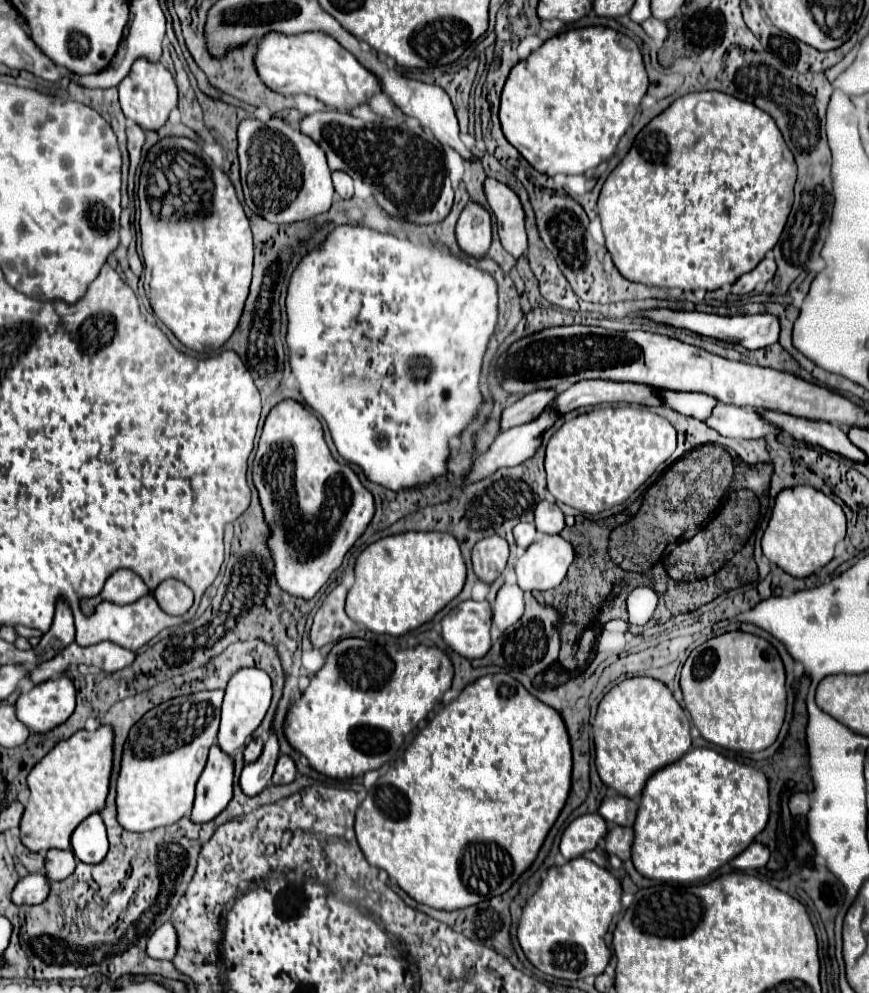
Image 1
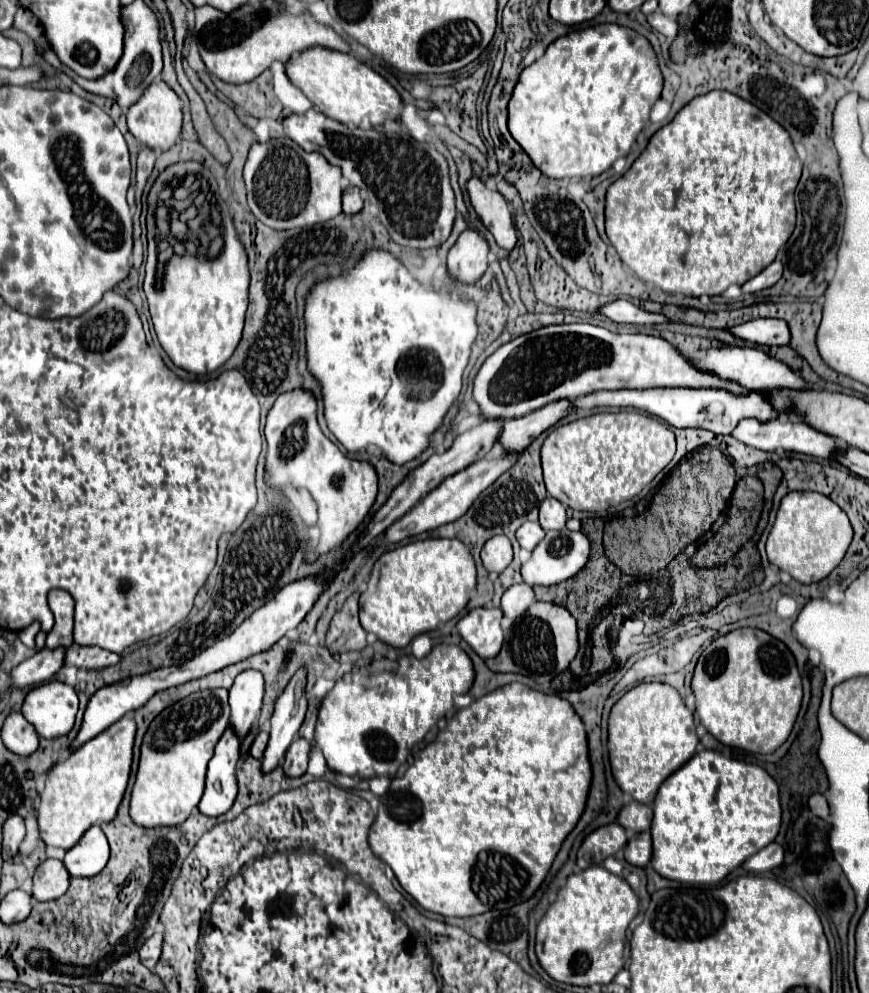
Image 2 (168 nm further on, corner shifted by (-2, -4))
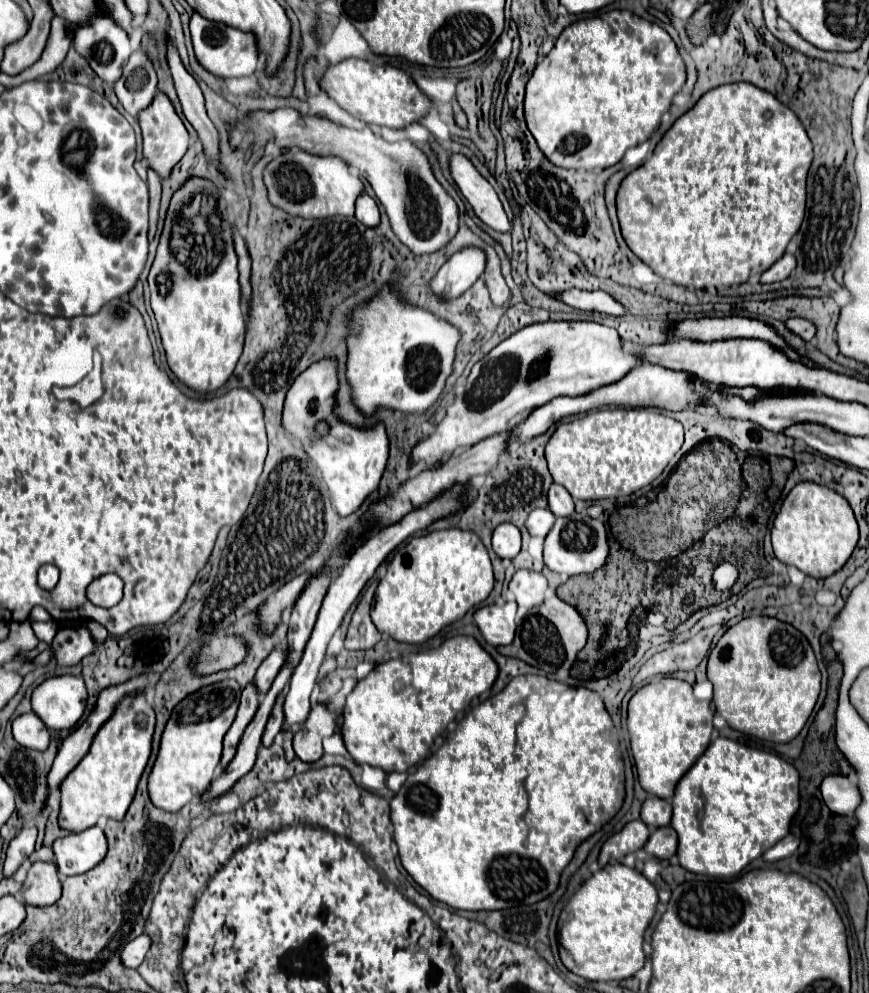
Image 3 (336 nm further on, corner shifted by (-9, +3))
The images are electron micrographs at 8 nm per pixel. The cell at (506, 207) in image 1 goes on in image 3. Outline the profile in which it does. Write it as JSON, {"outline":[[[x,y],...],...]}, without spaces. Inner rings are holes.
{"outline":[[[450,154],[450,174],[462,196],[472,206],[474,214],[486,226],[496,232],[510,230],[510,220],[502,208],[502,202],[498,200],[498,194],[464,154]]]}

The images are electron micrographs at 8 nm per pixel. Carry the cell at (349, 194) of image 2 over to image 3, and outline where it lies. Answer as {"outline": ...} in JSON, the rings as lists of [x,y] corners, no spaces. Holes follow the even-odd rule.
{"outline":[[[362,194],[356,202],[356,218],[368,226],[368,228],[376,228],[380,224],[380,212],[378,212],[378,206],[376,202],[368,196],[368,194]]]}

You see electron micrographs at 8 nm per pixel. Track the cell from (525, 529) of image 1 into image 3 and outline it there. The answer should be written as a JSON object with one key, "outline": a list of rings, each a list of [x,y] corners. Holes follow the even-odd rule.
{"outline":[[[538,508],[538,510],[532,510],[528,520],[526,520],[526,528],[532,536],[546,536],[550,532],[550,528],[554,526],[554,514],[546,508]]]}

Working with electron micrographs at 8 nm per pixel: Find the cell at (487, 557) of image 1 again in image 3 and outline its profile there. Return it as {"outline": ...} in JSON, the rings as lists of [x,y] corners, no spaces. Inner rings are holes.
{"outline":[[[500,524],[492,536],[492,548],[500,558],[512,560],[520,552],[520,530],[514,524]]]}

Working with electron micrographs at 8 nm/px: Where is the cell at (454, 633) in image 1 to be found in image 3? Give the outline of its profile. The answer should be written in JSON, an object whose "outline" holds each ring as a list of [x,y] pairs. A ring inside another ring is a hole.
{"outline":[[[506,602],[502,606],[484,606],[474,612],[474,622],[478,624],[488,644],[512,644],[516,634],[516,602]]]}

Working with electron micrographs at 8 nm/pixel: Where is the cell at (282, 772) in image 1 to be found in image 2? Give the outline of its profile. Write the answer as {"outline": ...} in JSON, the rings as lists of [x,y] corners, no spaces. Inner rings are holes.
{"outline":[[[299,737],[291,743],[291,747],[287,749],[287,755],[285,755],[285,763],[281,765],[281,769],[285,771],[287,777],[301,777],[307,771],[309,749],[311,749],[311,745],[303,737]]]}

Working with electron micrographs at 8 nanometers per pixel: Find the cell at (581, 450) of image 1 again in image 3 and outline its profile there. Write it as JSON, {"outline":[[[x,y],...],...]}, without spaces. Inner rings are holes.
{"outline":[[[614,408],[614,410],[592,410],[584,416],[578,416],[566,424],[560,424],[546,444],[546,460],[550,474],[556,484],[564,486],[572,498],[576,500],[604,500],[628,496],[652,480],[656,480],[674,454],[682,448],[684,430],[682,424],[664,416],[660,412],[652,412],[646,408]]]}

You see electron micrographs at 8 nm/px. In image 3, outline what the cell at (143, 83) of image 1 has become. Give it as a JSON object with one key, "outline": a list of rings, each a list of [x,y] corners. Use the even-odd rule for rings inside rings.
{"outline":[[[158,92],[156,98],[152,100],[152,104],[144,112],[140,112],[138,122],[140,122],[140,128],[142,128],[142,142],[144,142],[142,154],[144,154],[146,162],[148,162],[148,166],[160,178],[168,178],[172,168],[182,160],[182,156],[188,150],[188,130],[184,128],[182,120],[174,112],[174,106],[168,100],[168,96],[162,94],[162,92]]]}

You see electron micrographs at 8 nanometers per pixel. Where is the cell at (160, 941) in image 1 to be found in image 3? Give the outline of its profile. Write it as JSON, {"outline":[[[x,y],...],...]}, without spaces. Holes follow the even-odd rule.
{"outline":[[[142,934],[142,936],[138,936],[136,940],[128,942],[126,948],[124,948],[122,954],[120,954],[122,964],[124,964],[126,968],[138,968],[138,966],[142,964],[142,960],[144,960],[146,952],[148,952],[148,946],[150,946],[150,938],[148,938],[146,934]]]}

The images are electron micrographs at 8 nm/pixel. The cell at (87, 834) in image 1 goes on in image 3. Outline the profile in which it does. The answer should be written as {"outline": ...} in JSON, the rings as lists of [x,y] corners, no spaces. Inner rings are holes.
{"outline":[[[98,826],[80,834],[70,834],[54,840],[52,852],[60,876],[76,876],[94,868],[106,854],[108,842]]]}

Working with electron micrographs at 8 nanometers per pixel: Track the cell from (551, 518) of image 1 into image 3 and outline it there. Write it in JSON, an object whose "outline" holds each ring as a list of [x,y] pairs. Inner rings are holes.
{"outline":[[[552,484],[548,490],[548,508],[554,516],[570,516],[574,512],[574,502],[568,490],[560,484]]]}

